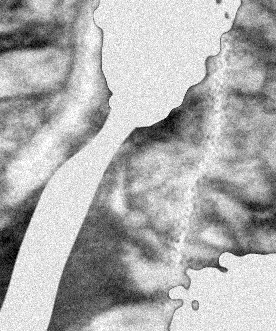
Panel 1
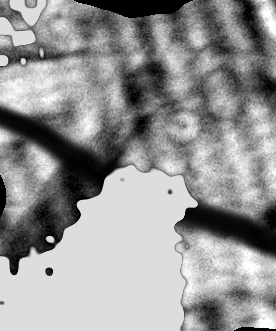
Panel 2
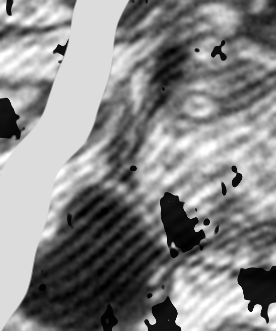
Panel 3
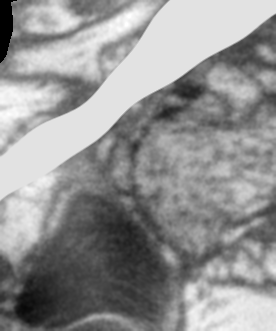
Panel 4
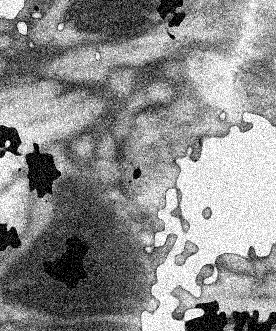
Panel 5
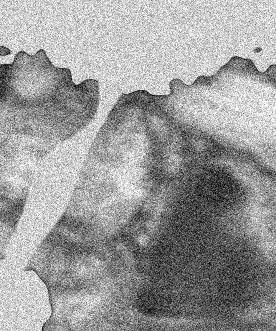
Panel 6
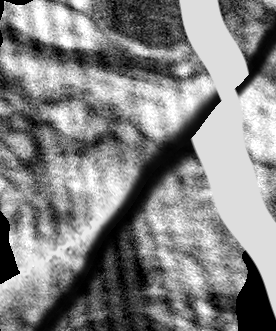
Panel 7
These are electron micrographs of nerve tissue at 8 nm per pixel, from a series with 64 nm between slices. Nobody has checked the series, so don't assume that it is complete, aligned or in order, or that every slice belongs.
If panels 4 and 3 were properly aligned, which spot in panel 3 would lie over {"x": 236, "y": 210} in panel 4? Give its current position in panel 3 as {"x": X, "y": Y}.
{"x": 253, "y": 216}

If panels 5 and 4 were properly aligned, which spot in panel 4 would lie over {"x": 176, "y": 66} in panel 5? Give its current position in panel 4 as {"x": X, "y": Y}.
{"x": 199, "y": 82}

